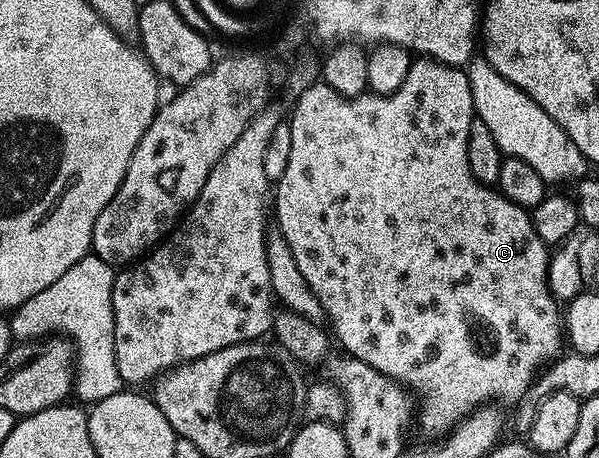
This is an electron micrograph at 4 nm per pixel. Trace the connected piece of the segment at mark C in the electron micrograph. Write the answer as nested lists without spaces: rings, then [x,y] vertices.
[[[418,56],[411,61],[404,84],[391,94],[367,92],[355,98],[345,98],[319,80],[293,99],[292,106],[294,115],[288,118],[292,152],[288,155],[284,176],[280,176],[272,190],[272,214],[278,217],[277,233],[288,240],[288,248],[292,248],[300,273],[320,300],[320,308],[325,321],[330,321],[329,329],[337,345],[339,342],[349,357],[364,360],[364,364],[376,368],[376,372],[395,378],[411,391],[419,390],[423,394],[422,415],[419,418],[417,415],[416,422],[434,434],[430,436],[449,431],[467,414],[494,400],[490,398],[497,394],[510,404],[517,403],[543,367],[559,357],[561,346],[564,346],[564,318],[548,284],[552,254],[544,240],[536,236],[531,211],[512,204],[512,200],[498,193],[497,189],[480,184],[468,168],[468,128],[476,120],[476,115],[465,69]]]

